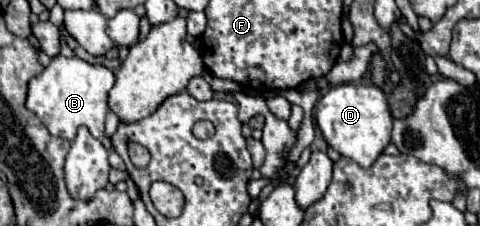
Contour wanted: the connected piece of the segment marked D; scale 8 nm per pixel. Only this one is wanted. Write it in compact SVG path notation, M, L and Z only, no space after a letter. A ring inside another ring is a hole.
M366 84L334 86L320 98L314 118L328 146L332 146L340 156L354 160L362 168L372 166L374 160L382 154L382 150L390 144L392 116L386 104L386 94L378 86Z

